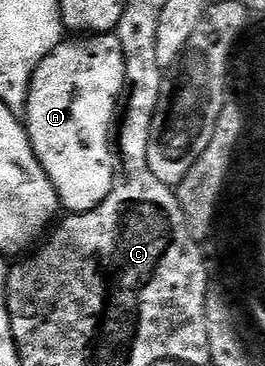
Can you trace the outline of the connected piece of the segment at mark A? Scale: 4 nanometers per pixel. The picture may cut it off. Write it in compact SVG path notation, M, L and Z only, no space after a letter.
M112 34L84 36L81 39L81 42L69 41L61 45L44 62L43 73L33 79L32 93L28 95L26 107L26 127L37 158L57 190L61 207L73 215L88 216L105 205L118 186L118 154L114 149L114 131L118 126L118 111L128 86L128 56L124 53L119 37Z

